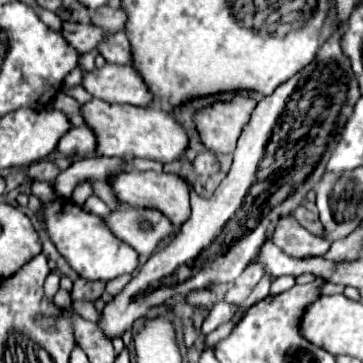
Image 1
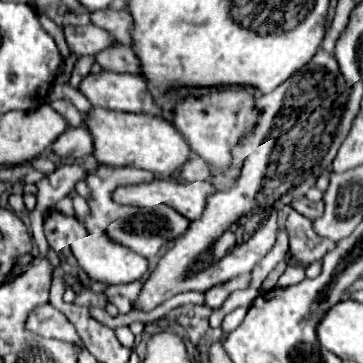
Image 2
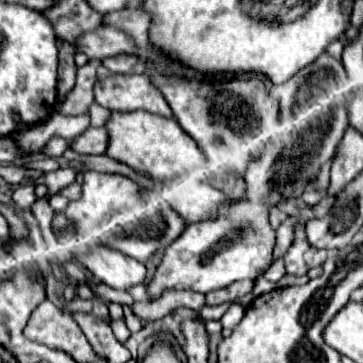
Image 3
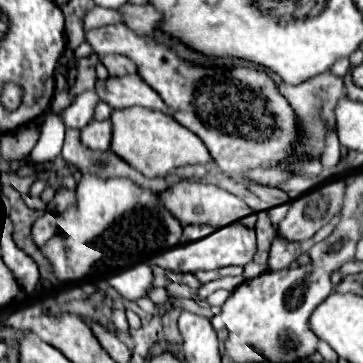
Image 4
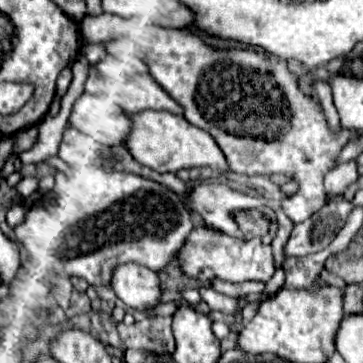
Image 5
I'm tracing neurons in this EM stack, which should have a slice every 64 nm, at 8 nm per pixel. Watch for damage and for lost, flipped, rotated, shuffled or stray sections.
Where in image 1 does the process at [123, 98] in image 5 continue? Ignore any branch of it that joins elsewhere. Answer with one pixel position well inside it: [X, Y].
[118, 85]

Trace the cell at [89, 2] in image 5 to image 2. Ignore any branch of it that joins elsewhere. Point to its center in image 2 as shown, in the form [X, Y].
[64, 10]

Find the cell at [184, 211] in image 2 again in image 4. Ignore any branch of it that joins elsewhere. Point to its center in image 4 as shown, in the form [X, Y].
[192, 201]

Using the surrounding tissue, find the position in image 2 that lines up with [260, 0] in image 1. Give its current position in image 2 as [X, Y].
[253, 3]

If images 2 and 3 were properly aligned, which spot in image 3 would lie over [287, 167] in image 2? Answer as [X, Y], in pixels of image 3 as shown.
[285, 173]

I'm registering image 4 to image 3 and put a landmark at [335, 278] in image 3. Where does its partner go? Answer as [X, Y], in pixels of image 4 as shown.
[316, 264]

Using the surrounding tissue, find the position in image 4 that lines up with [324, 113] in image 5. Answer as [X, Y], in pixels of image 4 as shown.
[321, 128]

